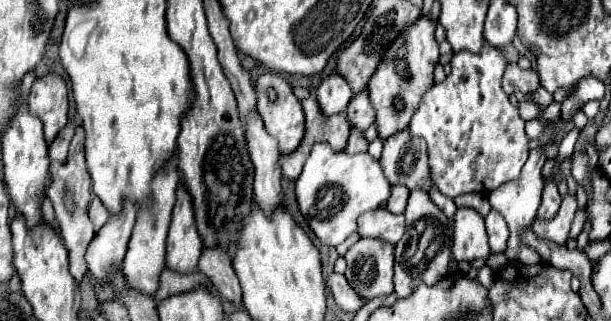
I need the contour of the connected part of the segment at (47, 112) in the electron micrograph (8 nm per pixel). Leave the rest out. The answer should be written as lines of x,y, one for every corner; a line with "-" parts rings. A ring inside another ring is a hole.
54,73
38,77
32,83
28,107
44,123
44,137
52,143
68,123
68,89
64,79

